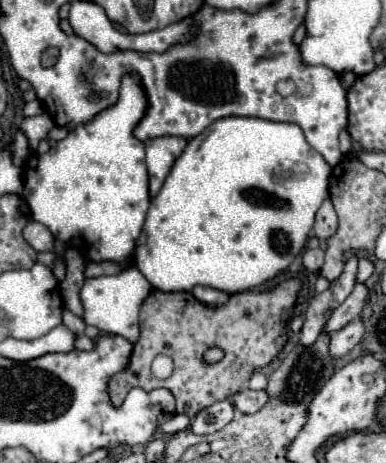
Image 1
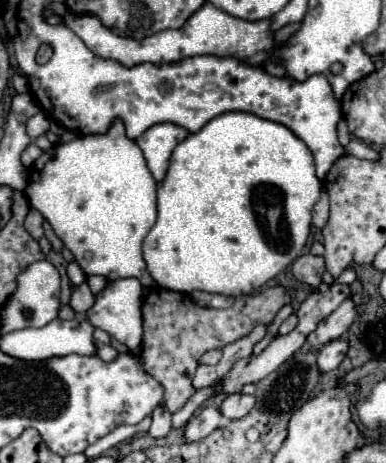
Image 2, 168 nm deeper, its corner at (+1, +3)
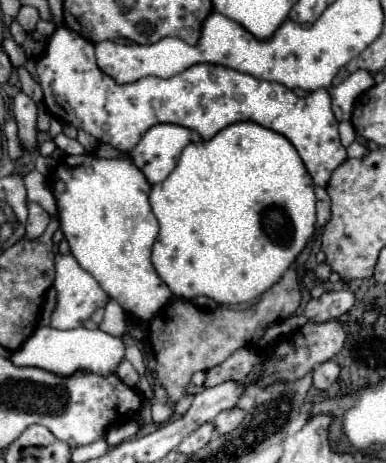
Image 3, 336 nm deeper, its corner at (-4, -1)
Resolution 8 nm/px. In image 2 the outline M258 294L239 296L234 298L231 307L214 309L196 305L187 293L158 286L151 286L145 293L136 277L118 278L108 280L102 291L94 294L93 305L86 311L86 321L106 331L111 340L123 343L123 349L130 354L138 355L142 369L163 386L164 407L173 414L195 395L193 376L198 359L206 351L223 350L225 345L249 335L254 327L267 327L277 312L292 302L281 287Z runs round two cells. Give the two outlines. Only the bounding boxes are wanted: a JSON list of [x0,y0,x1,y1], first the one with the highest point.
[[86,277,144,355],[138,286,292,414]]

